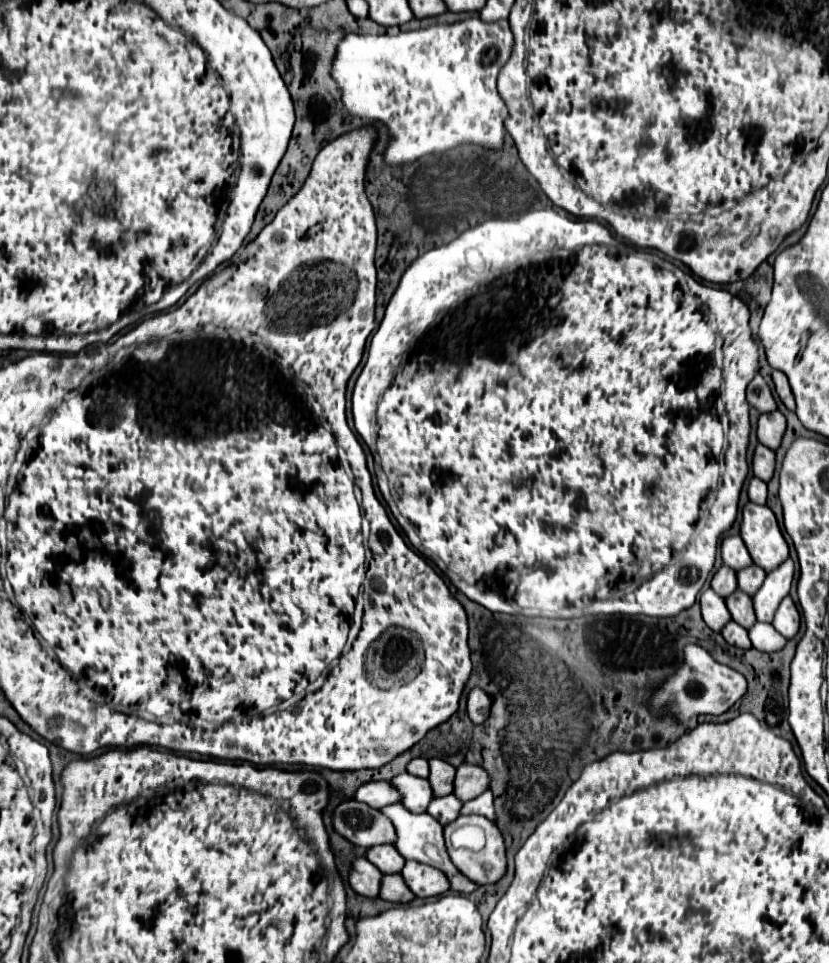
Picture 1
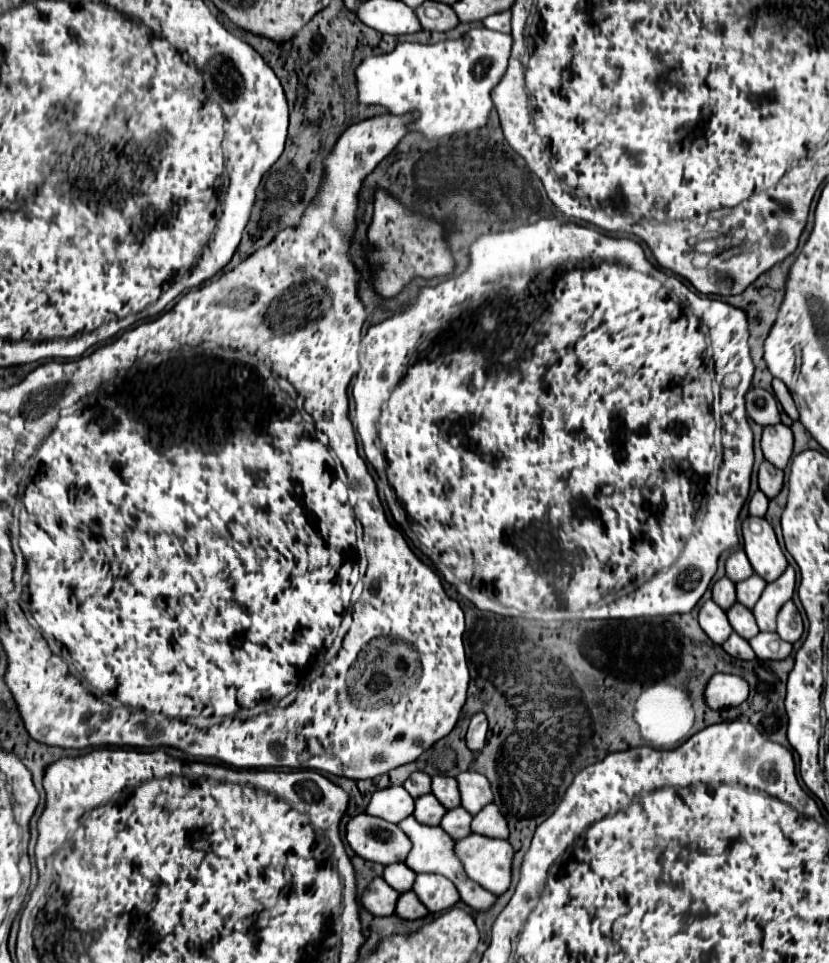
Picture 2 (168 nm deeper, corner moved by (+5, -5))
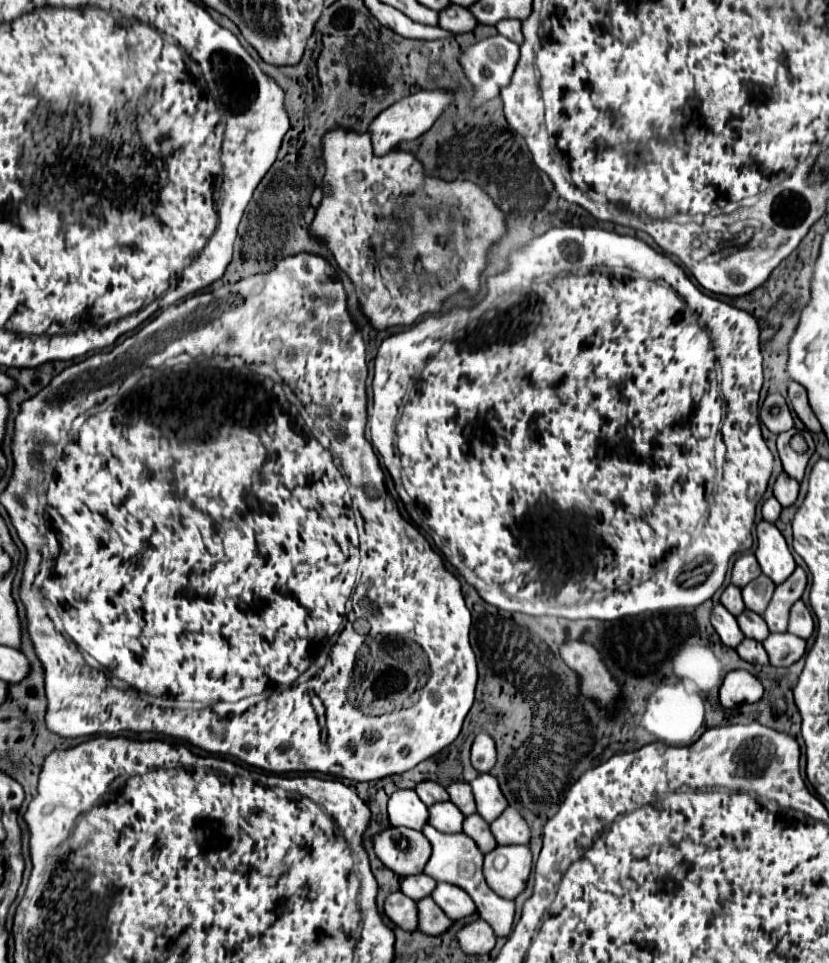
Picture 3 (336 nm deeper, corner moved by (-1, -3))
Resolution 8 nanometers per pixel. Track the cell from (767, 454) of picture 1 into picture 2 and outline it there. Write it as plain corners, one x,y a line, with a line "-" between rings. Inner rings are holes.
763,461
761,463
761,469
759,469
759,489
769,497
777,497
783,489
783,471
773,467
769,461

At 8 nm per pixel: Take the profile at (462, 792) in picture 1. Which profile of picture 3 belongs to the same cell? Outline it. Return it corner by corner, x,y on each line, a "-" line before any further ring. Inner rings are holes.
483,773
477,779
473,779
471,783
473,795
475,795
475,803
477,803
477,813
491,823
495,817
499,817
499,813
507,807
507,801
499,789
499,783
495,781
495,777

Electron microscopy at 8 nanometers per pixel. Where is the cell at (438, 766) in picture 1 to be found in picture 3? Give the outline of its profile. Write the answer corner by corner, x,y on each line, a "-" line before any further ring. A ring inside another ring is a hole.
451,783
447,787
449,799
459,807
459,811
467,817
471,813
475,813
475,801
473,801
473,793
469,783

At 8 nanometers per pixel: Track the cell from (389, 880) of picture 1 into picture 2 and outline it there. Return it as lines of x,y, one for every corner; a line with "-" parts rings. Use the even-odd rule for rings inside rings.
407,891
399,897
397,901
397,915
401,919
407,919
407,921
415,921
415,919
423,919
429,915
427,907
417,899
417,895
413,891

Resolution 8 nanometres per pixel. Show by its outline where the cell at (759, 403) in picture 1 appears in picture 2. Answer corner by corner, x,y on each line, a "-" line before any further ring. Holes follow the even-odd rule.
749,389
745,399
747,399
747,415
755,423
759,423
763,427
781,423
777,399
769,391
765,391
765,389

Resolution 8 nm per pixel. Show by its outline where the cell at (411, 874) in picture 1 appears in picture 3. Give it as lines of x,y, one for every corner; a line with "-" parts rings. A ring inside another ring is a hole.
437,883
431,897
445,911
445,915
453,921
463,919
475,911
475,903
467,895
467,891
463,891
461,887
455,887
451,883

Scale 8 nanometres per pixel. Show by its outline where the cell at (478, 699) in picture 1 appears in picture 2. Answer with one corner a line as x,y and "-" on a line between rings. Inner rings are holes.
477,713
471,717
469,723
469,731
467,731
467,747
477,753
481,751
481,747
485,747
485,733
487,733
487,717
483,713

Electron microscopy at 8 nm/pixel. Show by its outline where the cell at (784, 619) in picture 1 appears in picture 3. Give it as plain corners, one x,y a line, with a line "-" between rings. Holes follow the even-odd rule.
797,601
791,607
791,615
789,615
789,633
801,637
801,639
809,639
813,633
813,617
809,613
809,609
803,605
803,601

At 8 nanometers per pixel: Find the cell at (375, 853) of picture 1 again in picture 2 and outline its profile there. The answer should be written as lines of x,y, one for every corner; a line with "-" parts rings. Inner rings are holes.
393,863
389,867
385,867
383,879
395,889
395,891
409,891
413,887
413,879
417,877
415,871
411,871
409,867
405,867
405,863

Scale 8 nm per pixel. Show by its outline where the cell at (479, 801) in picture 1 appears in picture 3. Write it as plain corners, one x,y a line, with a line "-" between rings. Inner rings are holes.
507,807
495,821
491,821
489,829
491,829
497,845
511,845
511,843
525,843
527,845
531,839
527,823
511,807

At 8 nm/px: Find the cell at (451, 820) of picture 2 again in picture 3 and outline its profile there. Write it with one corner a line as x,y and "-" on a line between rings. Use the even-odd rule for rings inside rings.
473,813
471,817
465,817
463,833
467,833
483,853
489,853
497,845
495,839
491,837
491,831
487,829
487,821
477,813

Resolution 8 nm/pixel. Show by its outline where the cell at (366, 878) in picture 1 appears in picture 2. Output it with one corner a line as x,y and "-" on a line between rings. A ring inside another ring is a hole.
381,877
373,879
367,891
363,893
363,905
375,917
389,917
395,913
397,891
393,891

